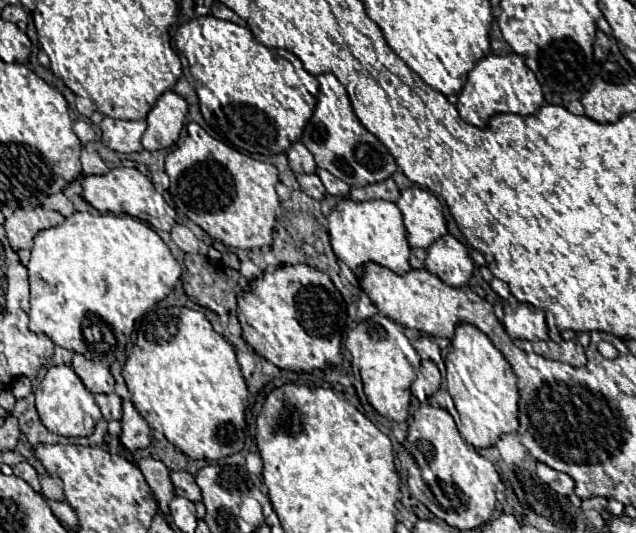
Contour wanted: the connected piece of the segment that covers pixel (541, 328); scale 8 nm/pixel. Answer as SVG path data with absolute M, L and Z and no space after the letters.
M520 303L518 309L504 307L504 327L512 339L548 339L544 311L530 303Z

